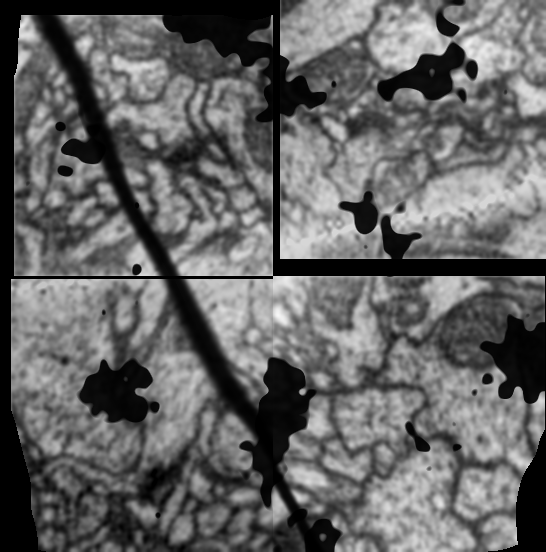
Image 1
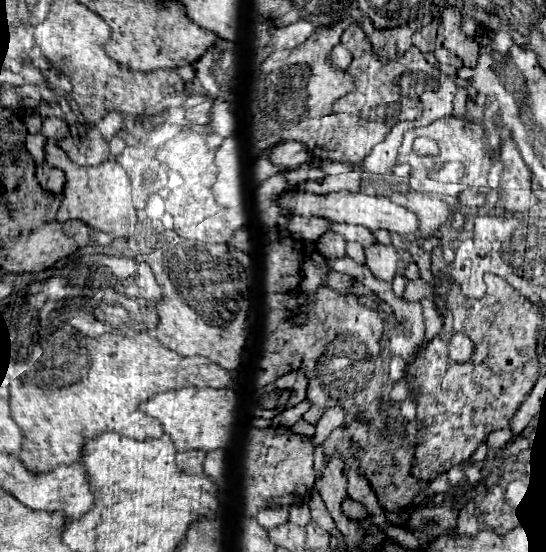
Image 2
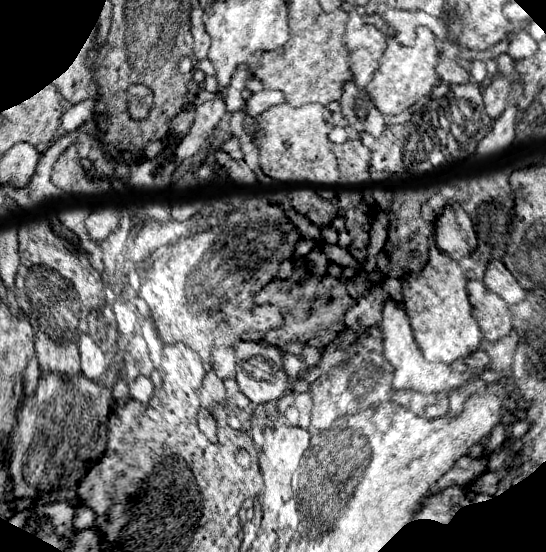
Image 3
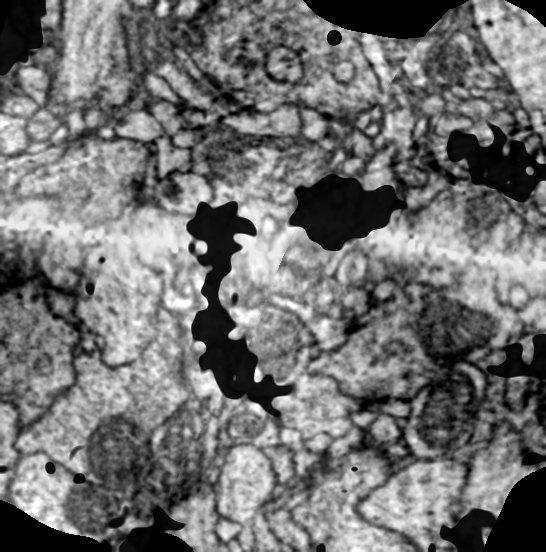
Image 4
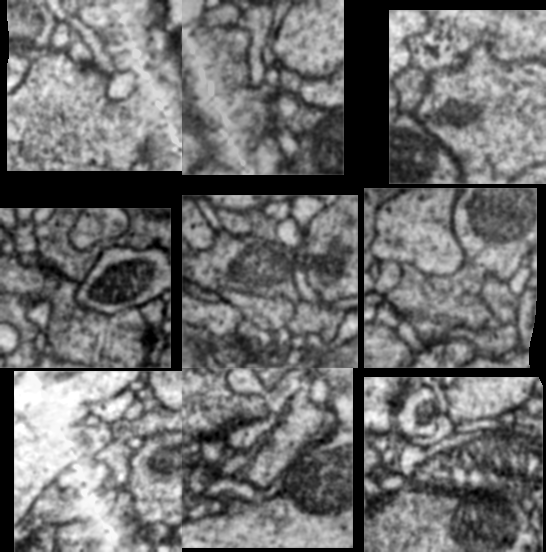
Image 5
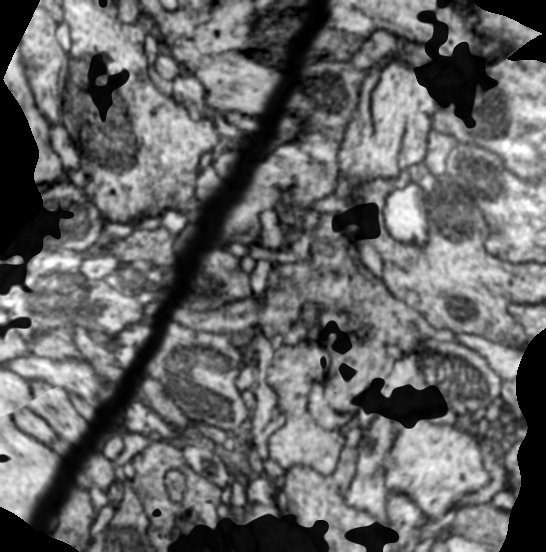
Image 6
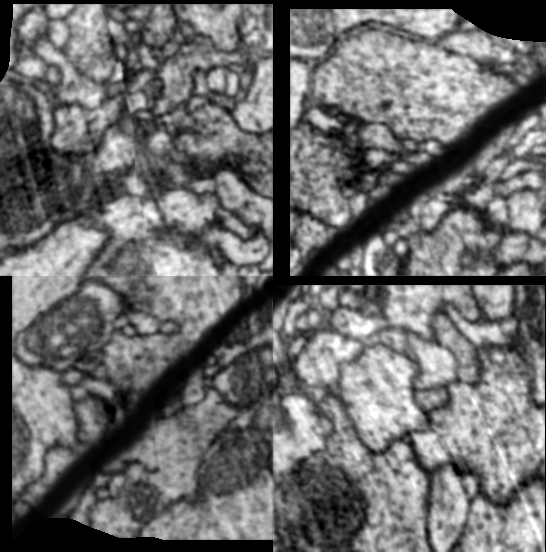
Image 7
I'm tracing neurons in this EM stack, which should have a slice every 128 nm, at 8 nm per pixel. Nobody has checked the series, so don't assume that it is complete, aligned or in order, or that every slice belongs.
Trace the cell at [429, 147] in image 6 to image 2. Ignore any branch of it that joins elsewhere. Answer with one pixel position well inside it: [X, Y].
[189, 461]

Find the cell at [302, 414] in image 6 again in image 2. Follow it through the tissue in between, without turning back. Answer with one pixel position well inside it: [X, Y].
[201, 286]

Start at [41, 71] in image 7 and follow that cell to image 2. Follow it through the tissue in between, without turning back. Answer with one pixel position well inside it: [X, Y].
[451, 38]

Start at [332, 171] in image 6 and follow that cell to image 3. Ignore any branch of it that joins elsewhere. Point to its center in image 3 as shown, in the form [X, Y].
[399, 343]

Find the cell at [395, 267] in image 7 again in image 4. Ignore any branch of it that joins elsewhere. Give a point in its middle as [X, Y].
[182, 191]

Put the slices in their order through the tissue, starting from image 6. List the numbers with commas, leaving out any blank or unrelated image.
6, 3, 5, 4, 2, 1, 7

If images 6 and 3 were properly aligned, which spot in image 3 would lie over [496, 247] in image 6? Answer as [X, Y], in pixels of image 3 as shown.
[530, 171]

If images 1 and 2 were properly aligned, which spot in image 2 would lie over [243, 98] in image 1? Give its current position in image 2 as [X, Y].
[294, 67]

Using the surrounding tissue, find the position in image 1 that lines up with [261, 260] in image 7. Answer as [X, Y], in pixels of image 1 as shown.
[239, 240]

